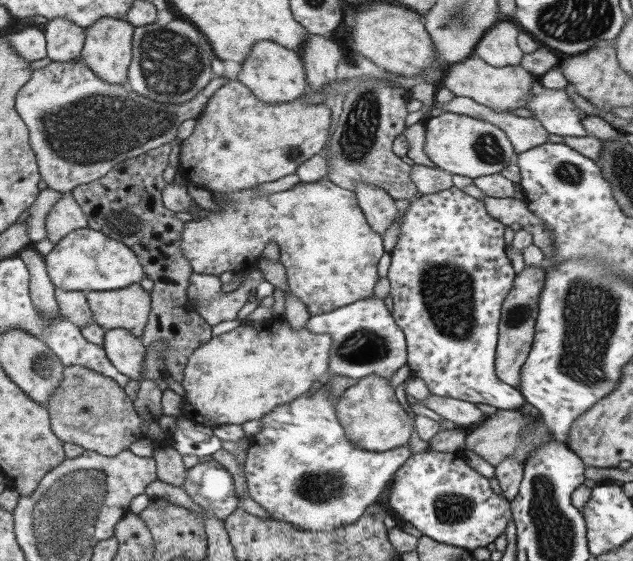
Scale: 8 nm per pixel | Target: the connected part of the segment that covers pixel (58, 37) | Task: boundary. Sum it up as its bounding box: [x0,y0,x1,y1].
[43,18,84,62]

